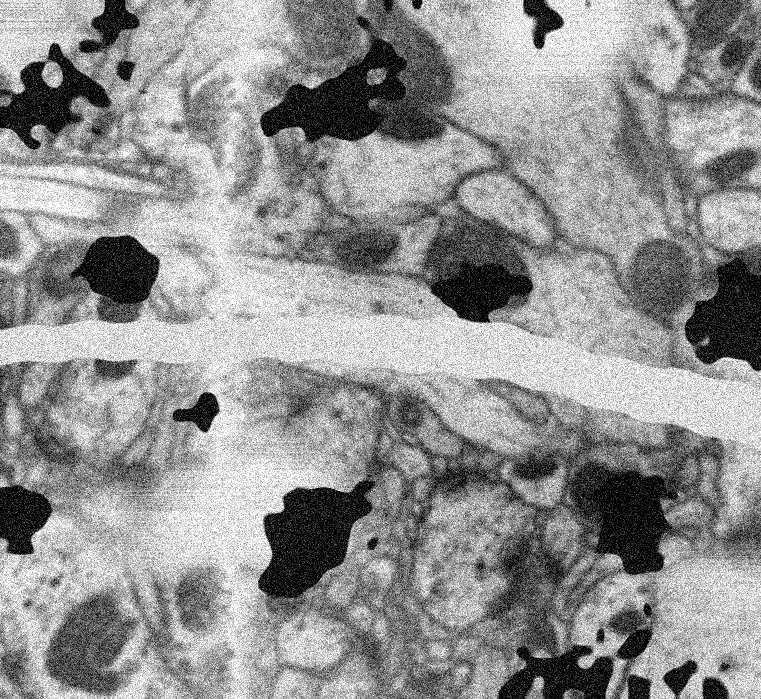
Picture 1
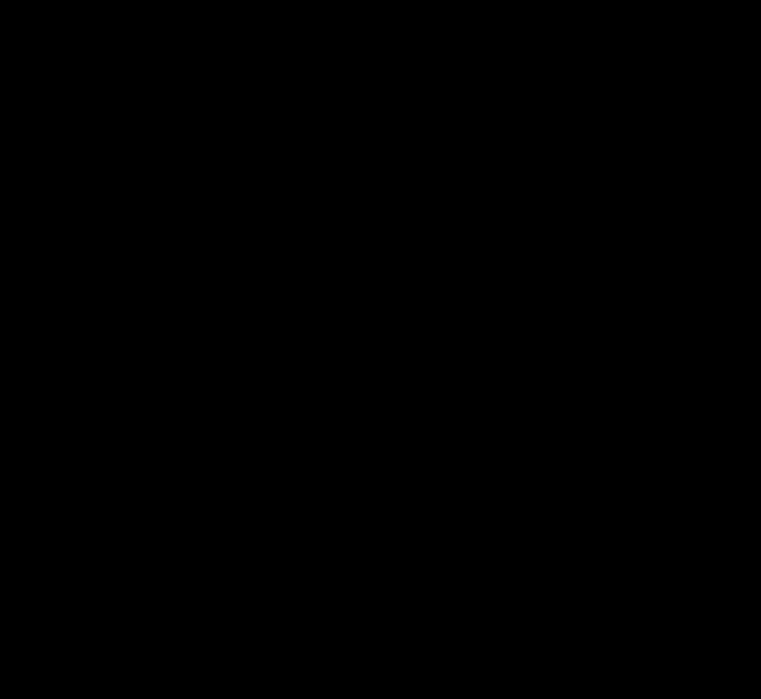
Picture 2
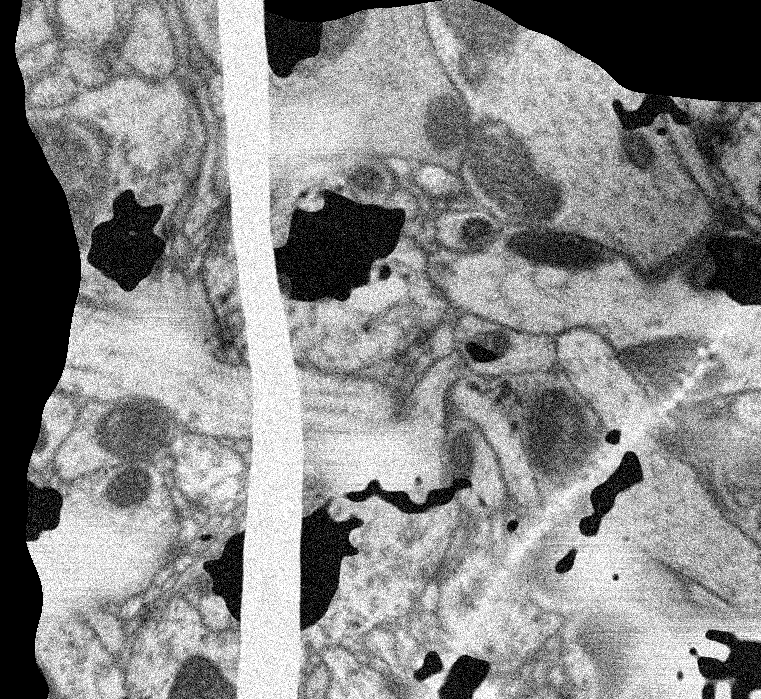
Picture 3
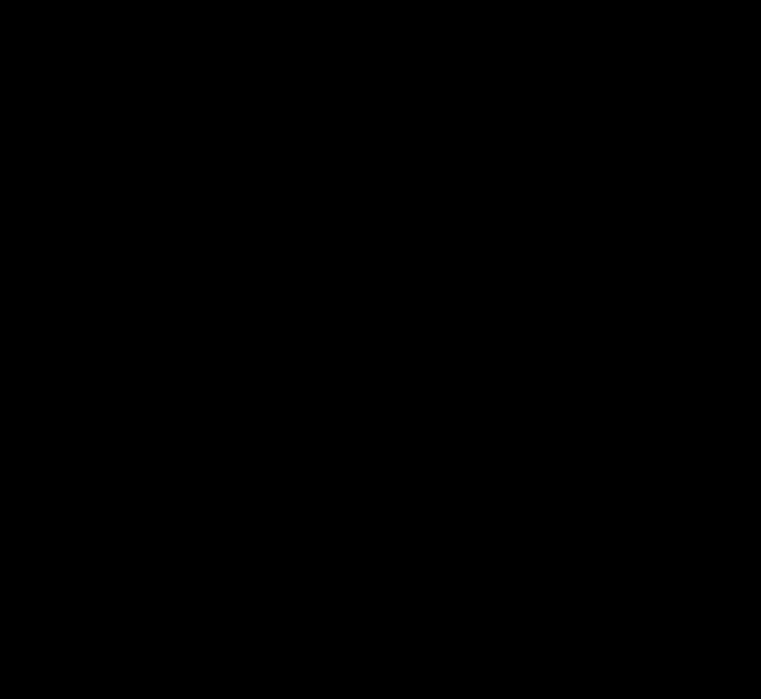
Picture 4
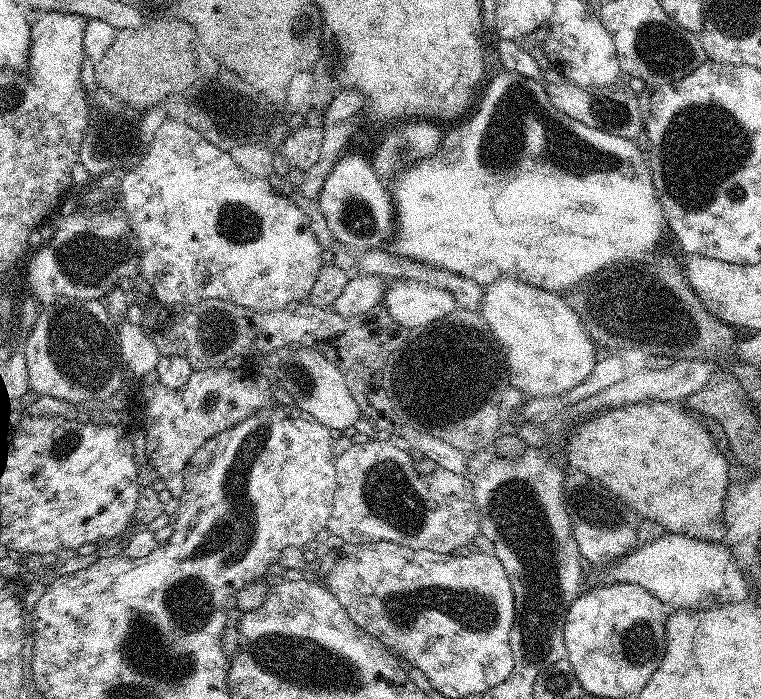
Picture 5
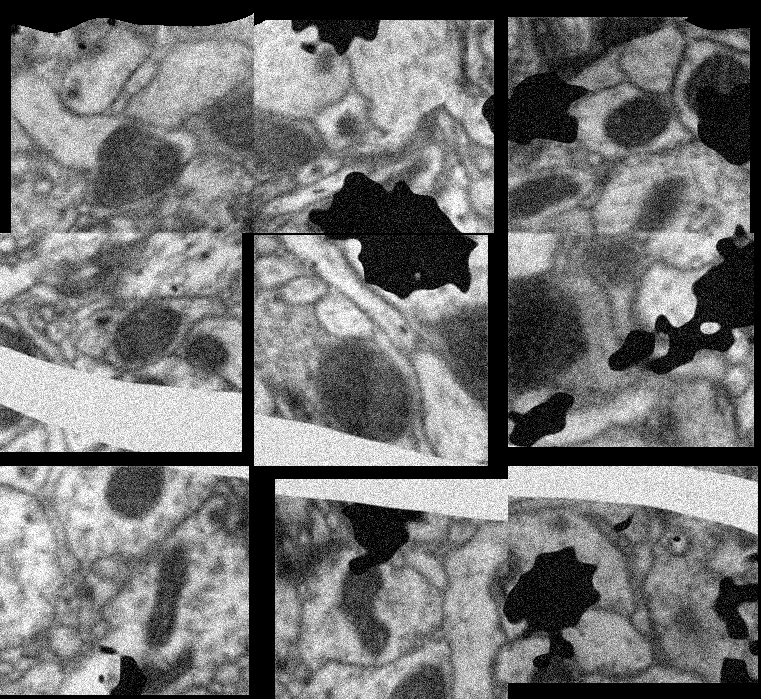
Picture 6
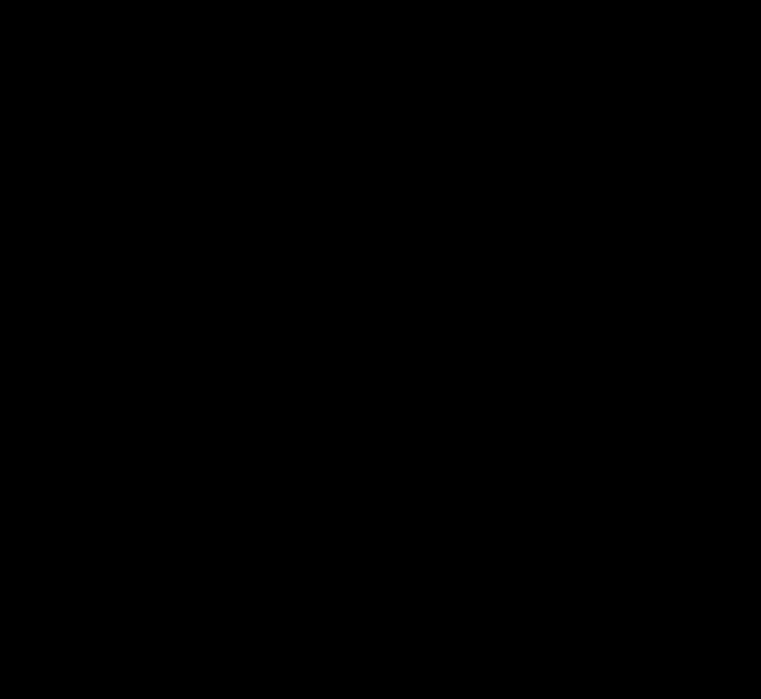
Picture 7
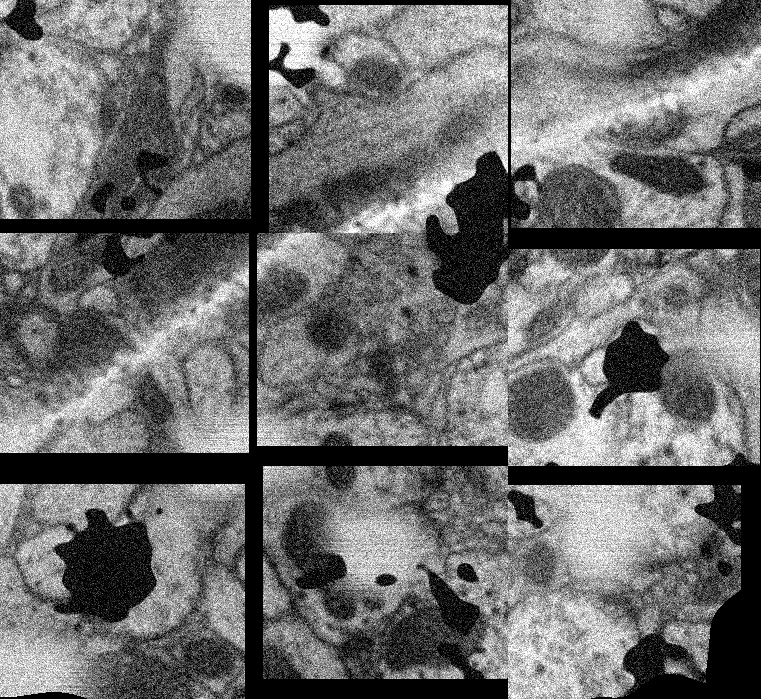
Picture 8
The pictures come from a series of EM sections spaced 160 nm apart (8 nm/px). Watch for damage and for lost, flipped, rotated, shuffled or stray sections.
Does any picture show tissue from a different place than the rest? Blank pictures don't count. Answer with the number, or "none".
none

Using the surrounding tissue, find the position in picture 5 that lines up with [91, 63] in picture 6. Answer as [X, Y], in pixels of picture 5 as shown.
[51, 4]

